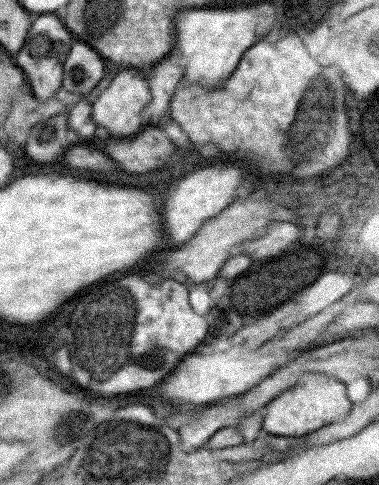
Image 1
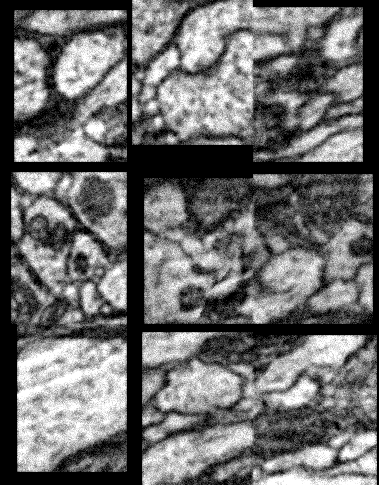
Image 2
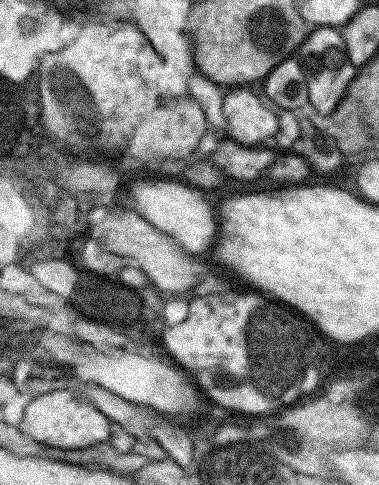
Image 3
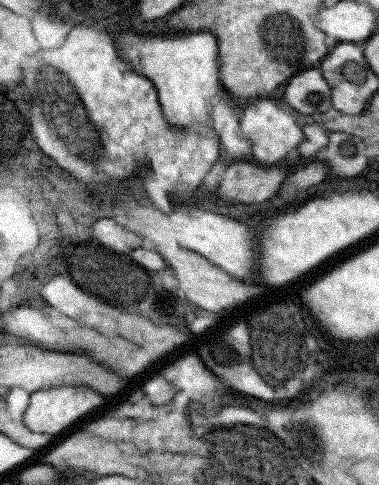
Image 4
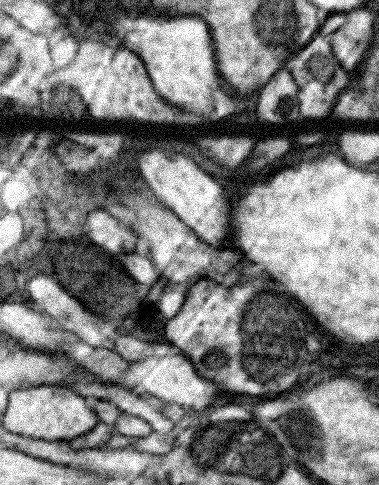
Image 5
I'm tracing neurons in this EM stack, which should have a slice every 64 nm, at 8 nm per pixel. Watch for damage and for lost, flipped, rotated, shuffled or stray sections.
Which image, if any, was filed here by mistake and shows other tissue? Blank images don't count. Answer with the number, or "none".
none

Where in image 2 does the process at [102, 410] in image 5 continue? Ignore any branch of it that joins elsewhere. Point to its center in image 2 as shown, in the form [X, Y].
[146, 417]

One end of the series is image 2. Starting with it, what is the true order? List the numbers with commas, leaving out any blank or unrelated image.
2, 3, 1, 4, 5

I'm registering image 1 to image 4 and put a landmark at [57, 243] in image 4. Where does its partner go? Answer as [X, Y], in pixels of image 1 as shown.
[337, 244]

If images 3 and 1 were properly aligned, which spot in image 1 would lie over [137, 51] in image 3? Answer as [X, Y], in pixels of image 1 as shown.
[253, 64]

